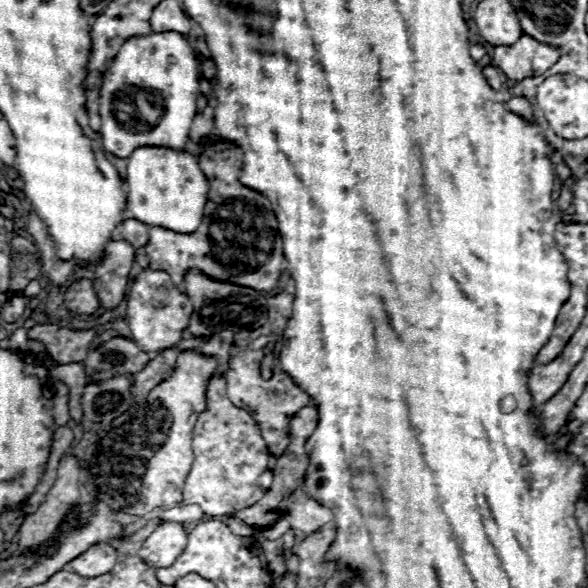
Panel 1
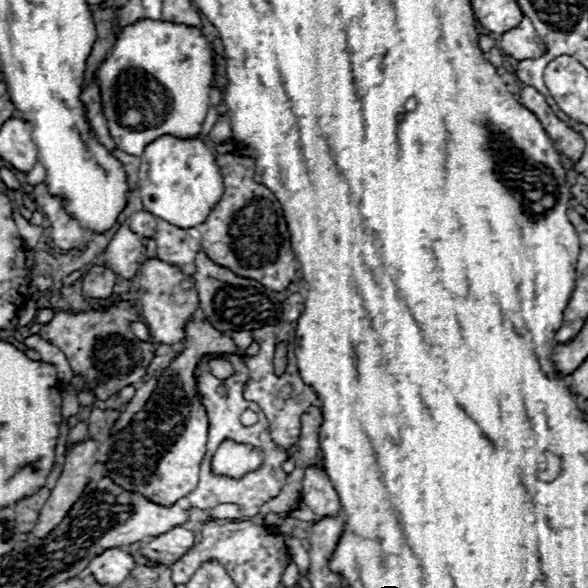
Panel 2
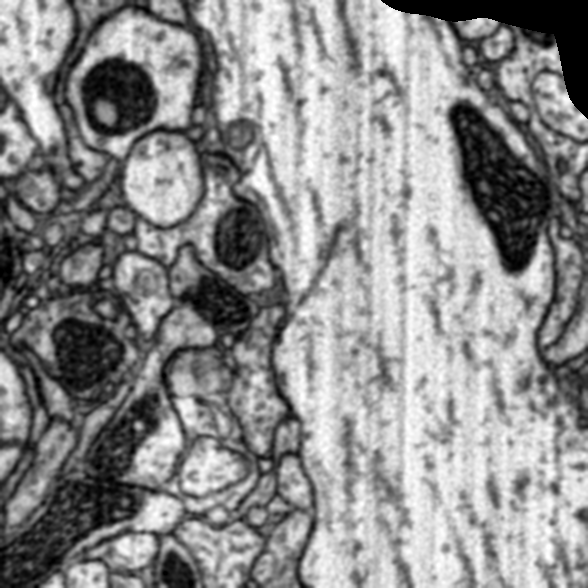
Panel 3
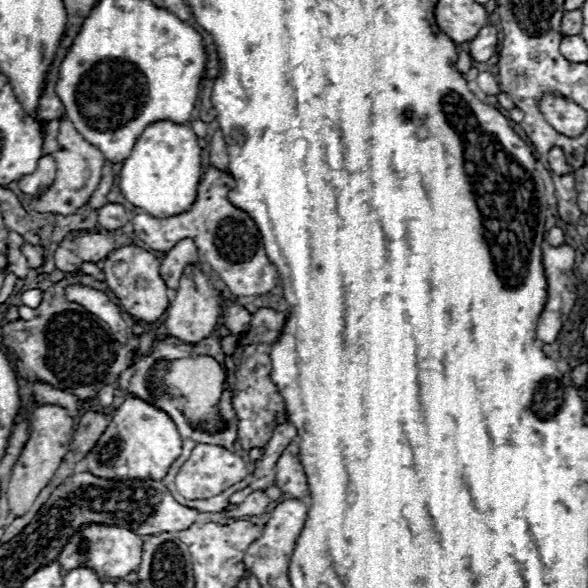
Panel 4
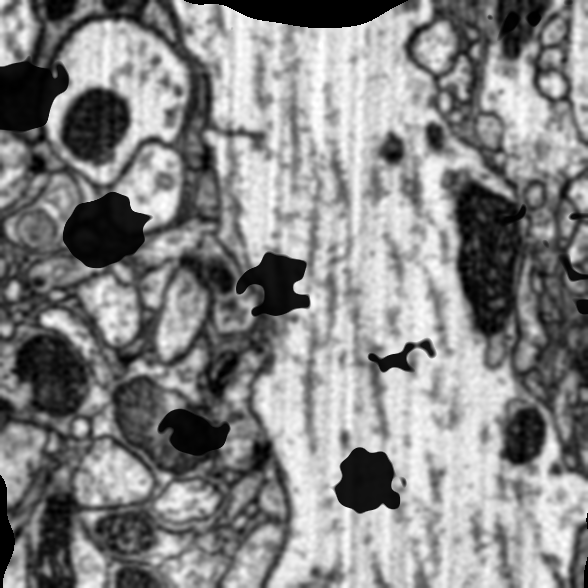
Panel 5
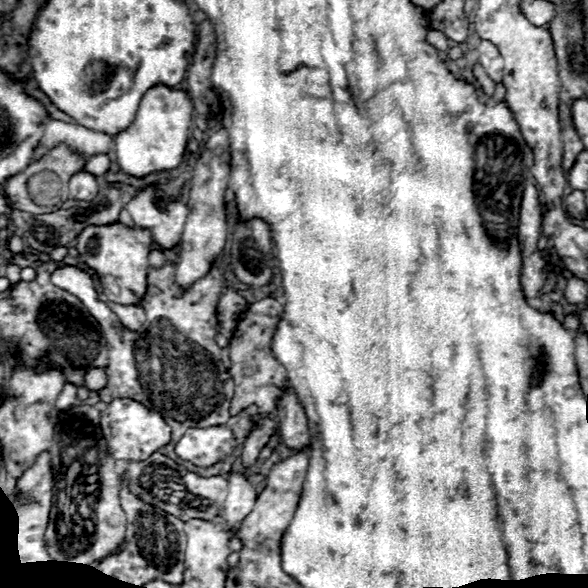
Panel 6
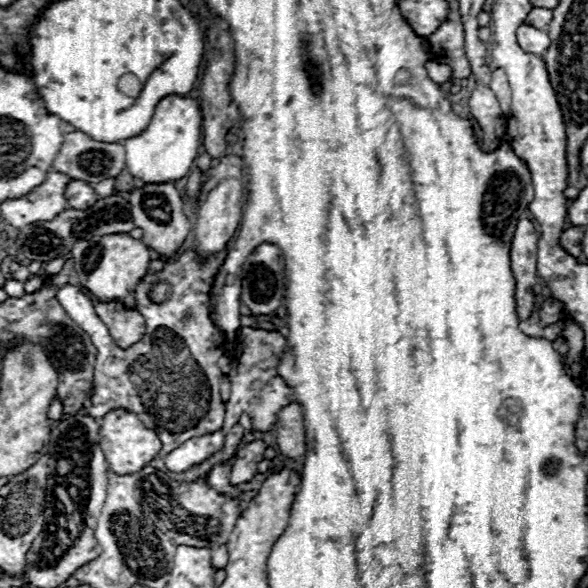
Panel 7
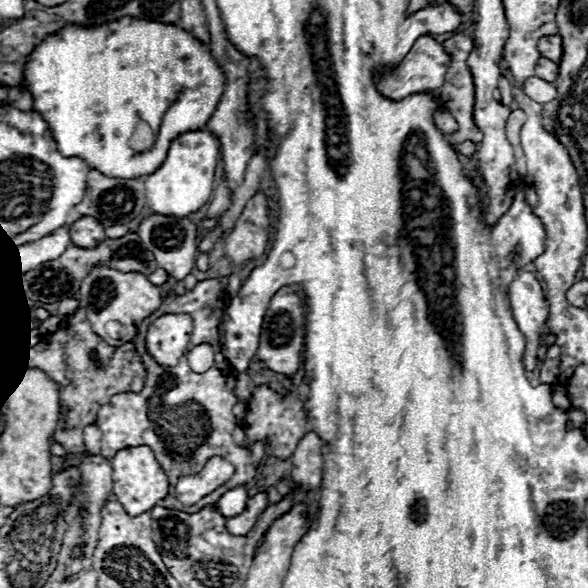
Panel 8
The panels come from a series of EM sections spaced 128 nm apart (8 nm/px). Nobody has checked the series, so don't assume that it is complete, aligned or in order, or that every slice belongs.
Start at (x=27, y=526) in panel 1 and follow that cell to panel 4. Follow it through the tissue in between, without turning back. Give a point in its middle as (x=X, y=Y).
(x=51, y=427)

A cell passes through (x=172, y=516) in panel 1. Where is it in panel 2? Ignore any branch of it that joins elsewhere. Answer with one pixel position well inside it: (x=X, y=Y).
(x=223, y=511)

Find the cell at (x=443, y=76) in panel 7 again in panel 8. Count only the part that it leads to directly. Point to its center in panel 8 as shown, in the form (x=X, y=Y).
(x=442, y=120)

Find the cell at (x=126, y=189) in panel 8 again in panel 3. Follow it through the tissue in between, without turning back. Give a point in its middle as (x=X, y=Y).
(x=39, y=191)

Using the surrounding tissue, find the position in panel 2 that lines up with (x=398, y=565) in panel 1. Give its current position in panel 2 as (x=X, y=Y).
(x=420, y=557)

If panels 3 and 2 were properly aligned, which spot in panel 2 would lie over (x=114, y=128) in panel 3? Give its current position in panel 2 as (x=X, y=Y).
(x=127, y=126)

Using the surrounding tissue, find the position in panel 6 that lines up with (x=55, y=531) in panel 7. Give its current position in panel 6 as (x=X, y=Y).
(x=62, y=517)

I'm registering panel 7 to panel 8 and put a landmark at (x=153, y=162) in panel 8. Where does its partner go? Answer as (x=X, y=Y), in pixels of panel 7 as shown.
(x=134, y=118)

